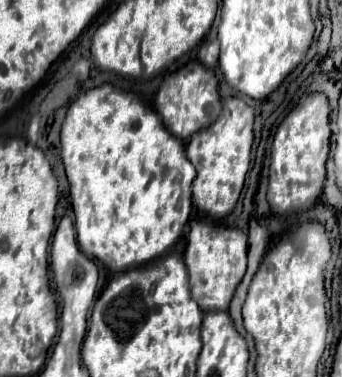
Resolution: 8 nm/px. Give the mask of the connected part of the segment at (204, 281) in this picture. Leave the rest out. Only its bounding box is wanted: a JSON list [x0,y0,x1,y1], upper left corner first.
[184,219,248,311]

